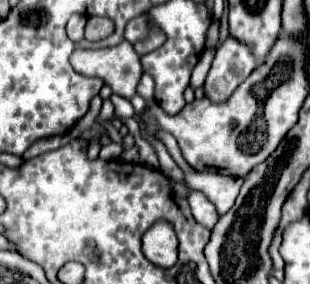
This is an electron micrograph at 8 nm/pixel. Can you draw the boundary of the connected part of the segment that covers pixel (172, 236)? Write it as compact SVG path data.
M158 220L142 236L144 256L160 268L170 268L178 260L178 238L176 232L170 232L170 222Z

